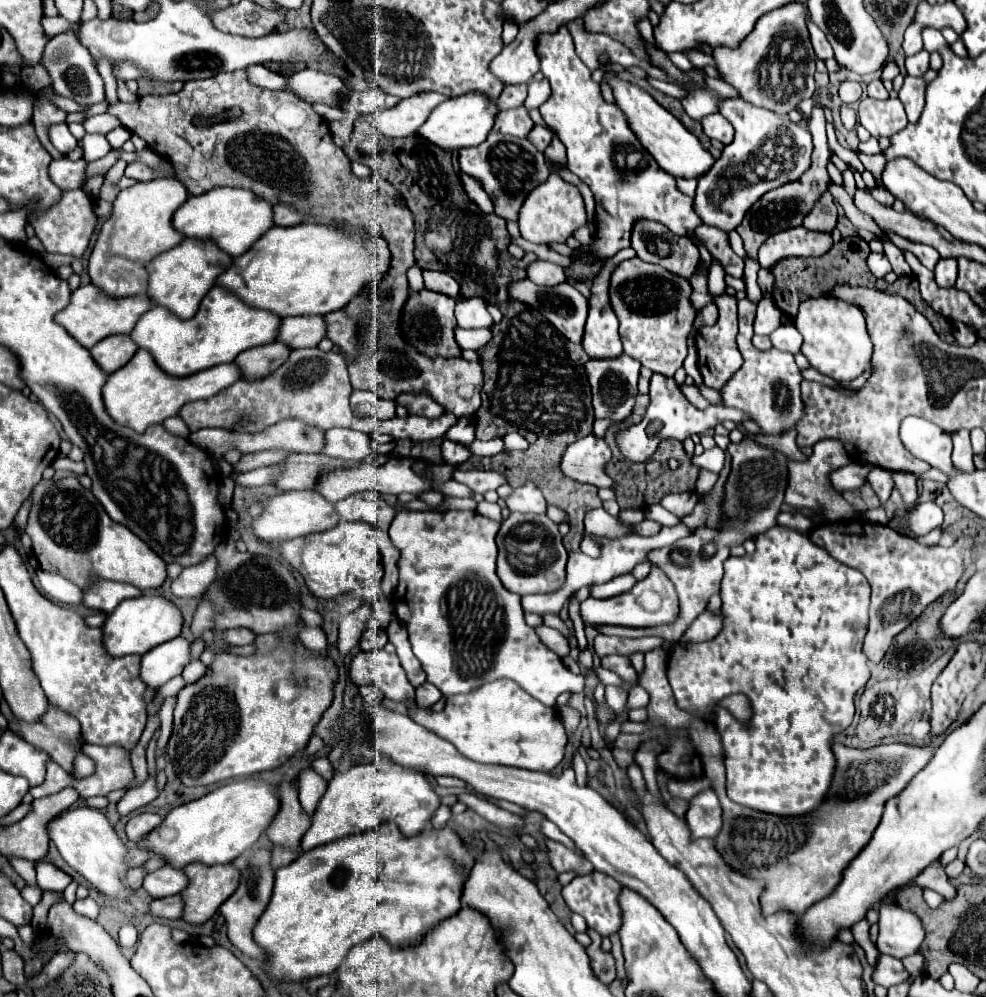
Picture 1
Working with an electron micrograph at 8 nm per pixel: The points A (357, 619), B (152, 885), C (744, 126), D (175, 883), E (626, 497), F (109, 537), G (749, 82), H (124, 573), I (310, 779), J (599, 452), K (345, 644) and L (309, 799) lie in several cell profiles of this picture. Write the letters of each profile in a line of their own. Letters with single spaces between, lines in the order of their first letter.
A K
B D
C
E
F H
G
I L
J

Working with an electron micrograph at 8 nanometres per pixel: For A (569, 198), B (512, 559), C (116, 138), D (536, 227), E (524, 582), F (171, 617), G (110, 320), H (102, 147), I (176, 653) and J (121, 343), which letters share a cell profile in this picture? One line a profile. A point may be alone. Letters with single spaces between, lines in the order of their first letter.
A D
B E
C
F
G
H
I
J

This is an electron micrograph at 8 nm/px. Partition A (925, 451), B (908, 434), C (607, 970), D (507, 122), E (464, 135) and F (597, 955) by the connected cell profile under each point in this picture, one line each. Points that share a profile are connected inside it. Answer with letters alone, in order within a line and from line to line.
A B
C F
D
E

